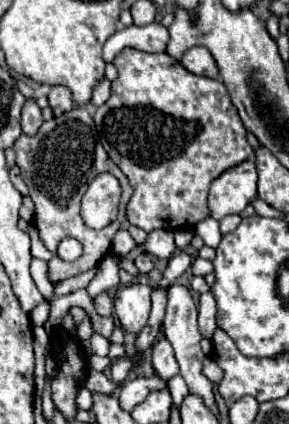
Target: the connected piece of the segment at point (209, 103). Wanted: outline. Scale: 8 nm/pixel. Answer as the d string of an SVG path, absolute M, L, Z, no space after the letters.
M124 49L116 55L114 65L118 69L118 77L112 81L112 95L104 105L96 109L94 123L102 147L132 185L132 197L126 207L126 217L130 225L136 225L144 231L174 231L180 227L192 229L196 223L210 217L210 209L206 203L210 181L228 167L254 155L254 149L246 141L246 129L234 105L230 103L228 91L218 79L188 73L168 53L152 55L138 49Z

